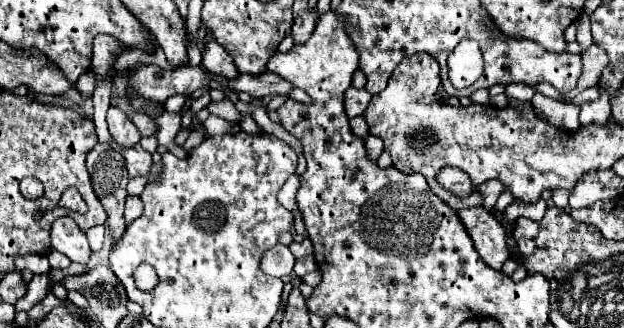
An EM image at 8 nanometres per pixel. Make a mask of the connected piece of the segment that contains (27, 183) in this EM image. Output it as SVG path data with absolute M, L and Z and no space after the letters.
M25 177L25 179L21 181L21 193L23 193L25 197L29 197L29 199L39 199L39 197L43 195L43 187L41 187L41 183L39 183L37 179Z

